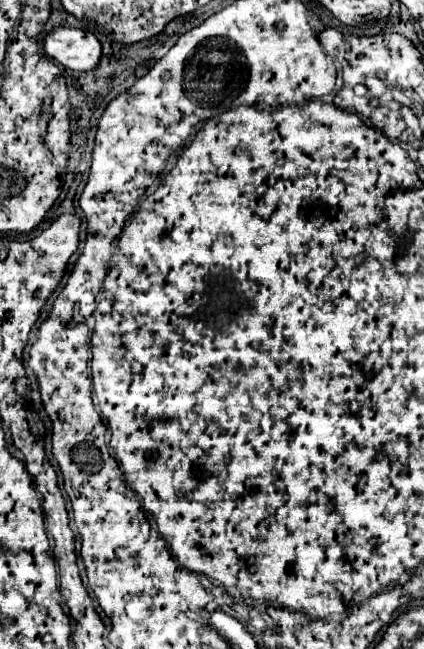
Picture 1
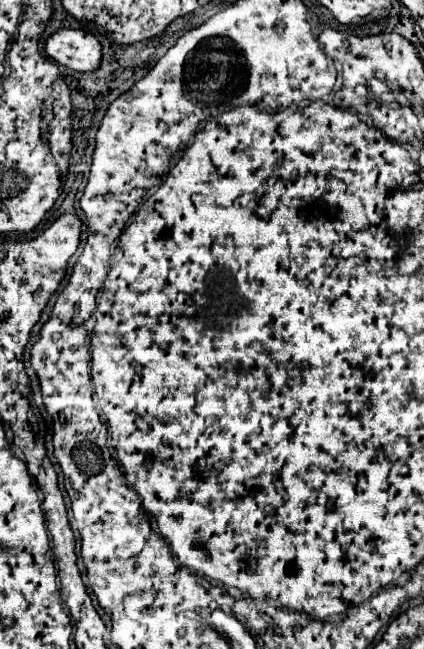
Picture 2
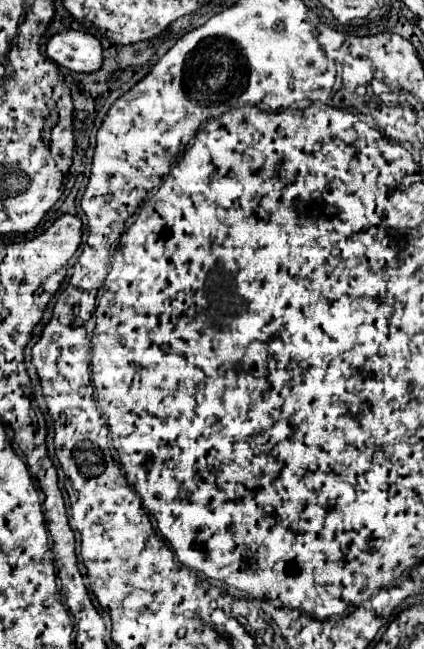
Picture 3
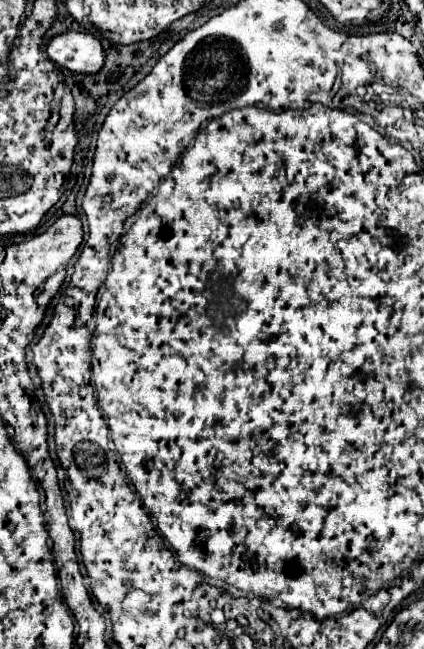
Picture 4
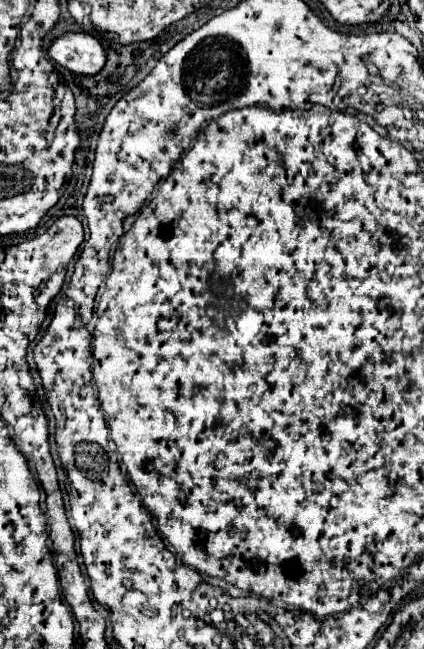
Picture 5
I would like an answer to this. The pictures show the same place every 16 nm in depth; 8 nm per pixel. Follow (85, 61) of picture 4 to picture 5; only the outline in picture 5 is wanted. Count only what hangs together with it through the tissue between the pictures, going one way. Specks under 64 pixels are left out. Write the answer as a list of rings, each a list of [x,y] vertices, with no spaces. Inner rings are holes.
[[[70,32],[56,38],[48,54],[56,64],[82,76],[94,76],[106,64],[106,52],[102,44],[86,32]]]

